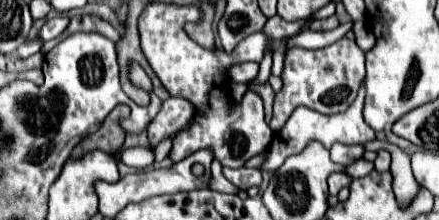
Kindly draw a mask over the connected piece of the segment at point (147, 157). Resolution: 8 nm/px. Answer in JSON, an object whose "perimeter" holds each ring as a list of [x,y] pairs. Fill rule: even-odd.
{"perimeter":[[[133,147],[121,153],[121,161],[133,169],[145,169],[153,165],[153,151],[149,147]]]}

